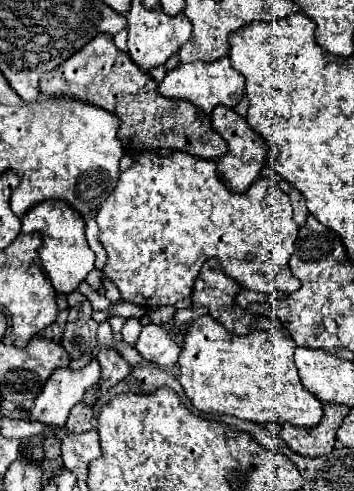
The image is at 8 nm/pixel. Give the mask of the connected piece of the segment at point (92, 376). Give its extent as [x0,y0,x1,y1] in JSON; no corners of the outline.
[23,360,99,462]

